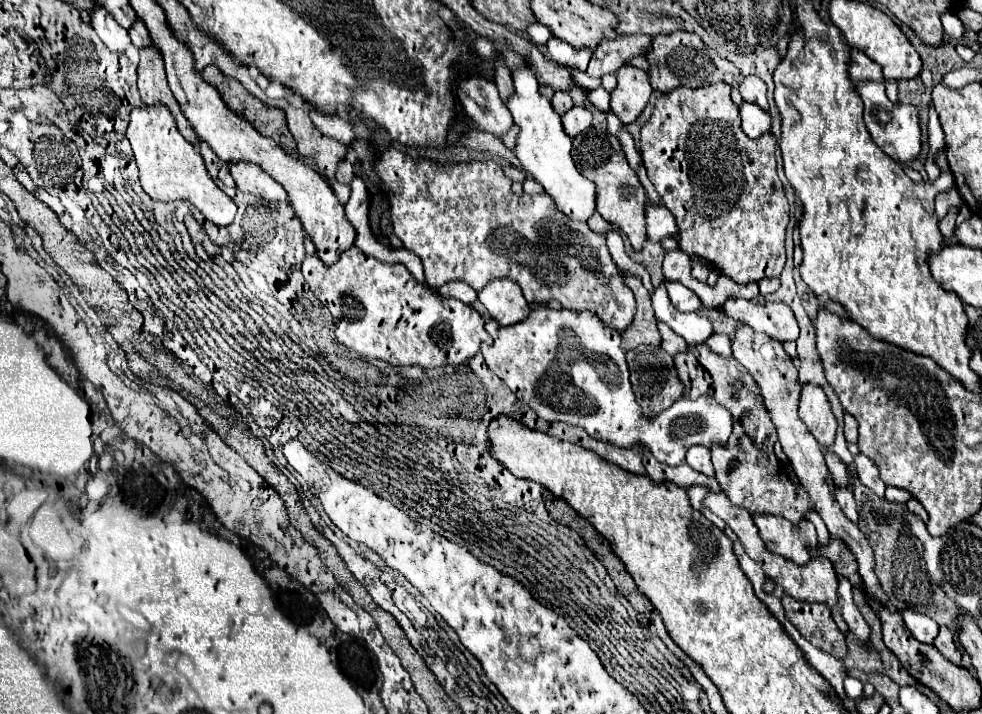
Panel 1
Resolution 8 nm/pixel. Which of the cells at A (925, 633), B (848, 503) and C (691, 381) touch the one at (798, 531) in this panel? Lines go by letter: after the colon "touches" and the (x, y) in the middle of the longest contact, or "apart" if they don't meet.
A: apart
B: apart
C: touches (780, 516)

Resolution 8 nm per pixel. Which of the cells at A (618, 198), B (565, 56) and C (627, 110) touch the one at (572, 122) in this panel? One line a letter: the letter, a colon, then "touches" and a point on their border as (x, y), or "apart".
A: touches (583, 131)
B: apart
C: apart

